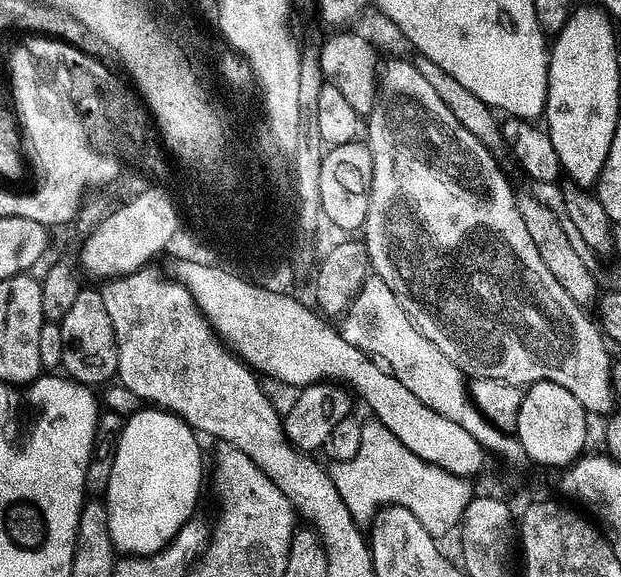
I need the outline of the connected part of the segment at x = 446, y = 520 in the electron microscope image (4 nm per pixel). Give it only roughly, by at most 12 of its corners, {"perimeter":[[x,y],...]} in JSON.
{"perimeter":[[375,420],[331,471],[357,523],[386,506],[437,540],[463,523],[467,477],[414,456]]}

